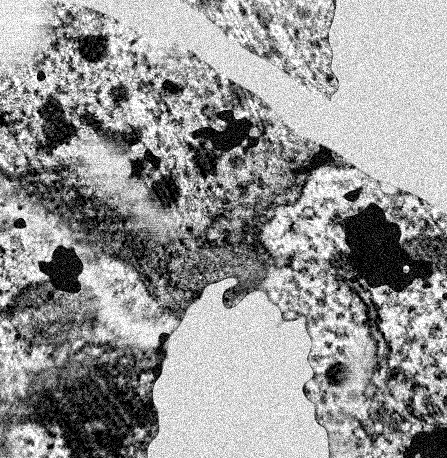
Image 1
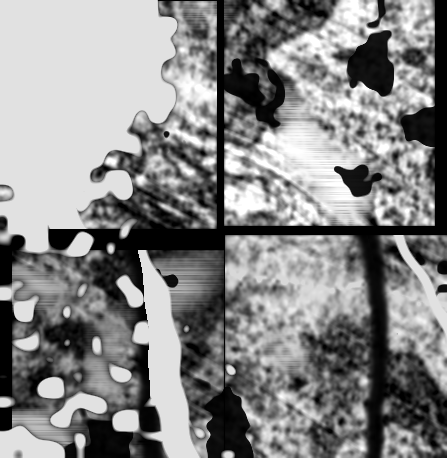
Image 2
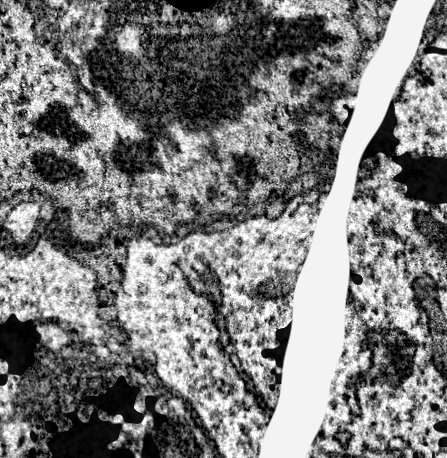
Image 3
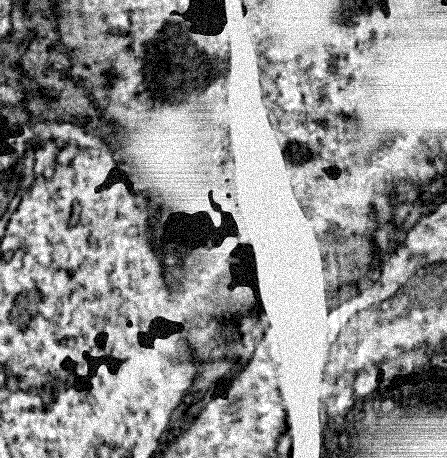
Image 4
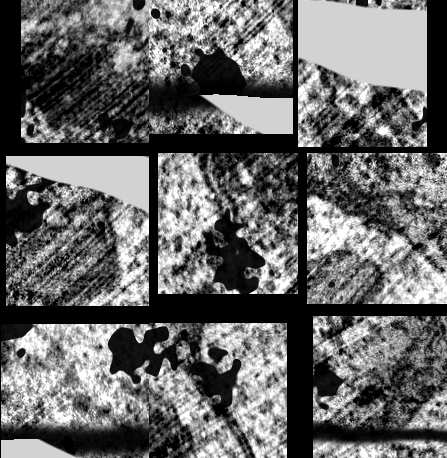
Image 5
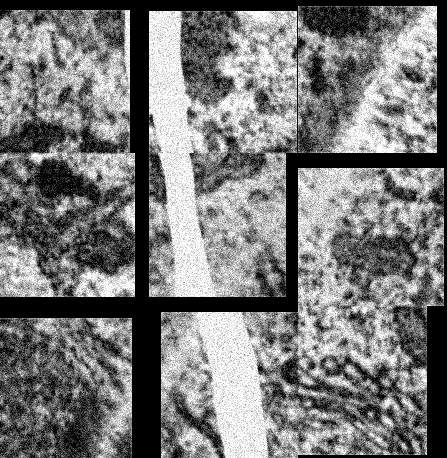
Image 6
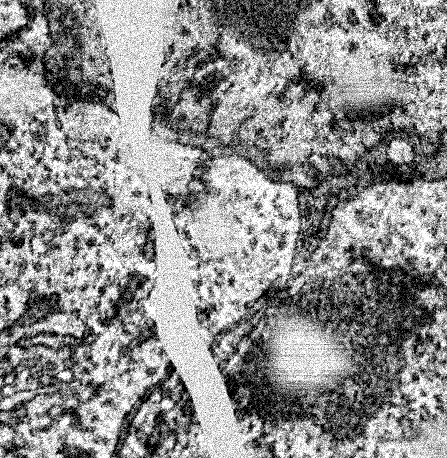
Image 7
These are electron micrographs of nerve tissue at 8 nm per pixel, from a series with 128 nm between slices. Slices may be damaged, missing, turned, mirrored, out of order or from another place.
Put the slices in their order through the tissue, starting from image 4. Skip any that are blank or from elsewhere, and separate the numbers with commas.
4, 5, 1, 6, 7, 3, 2

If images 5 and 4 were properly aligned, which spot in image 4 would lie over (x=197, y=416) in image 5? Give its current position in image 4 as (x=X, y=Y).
(x=237, y=412)

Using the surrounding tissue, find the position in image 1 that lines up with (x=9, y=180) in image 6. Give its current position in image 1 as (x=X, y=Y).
(x=118, y=201)

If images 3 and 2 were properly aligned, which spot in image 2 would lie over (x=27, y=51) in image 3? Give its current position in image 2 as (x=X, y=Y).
(x=52, y=263)

